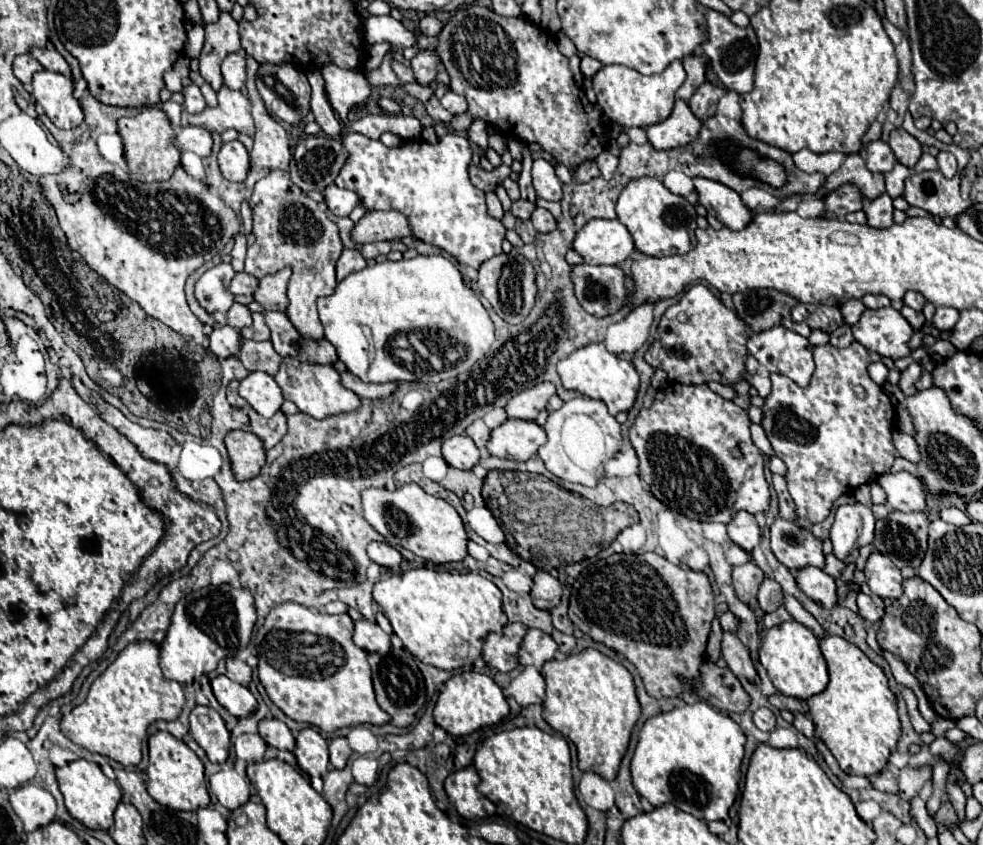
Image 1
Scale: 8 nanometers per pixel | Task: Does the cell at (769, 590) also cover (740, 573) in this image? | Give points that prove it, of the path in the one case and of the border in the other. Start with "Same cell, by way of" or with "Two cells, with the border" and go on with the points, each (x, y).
Two cells, with the border (764, 579), (764, 582), (759, 586), (759, 591), (757, 592), (757, 602), (758, 605), (761, 607), (761, 610), (763, 610), (763, 612), (766, 613)

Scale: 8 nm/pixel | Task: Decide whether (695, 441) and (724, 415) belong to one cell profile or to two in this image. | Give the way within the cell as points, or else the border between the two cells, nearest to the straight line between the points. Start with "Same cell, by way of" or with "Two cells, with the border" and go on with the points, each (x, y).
Same cell, by way of (704, 426)

